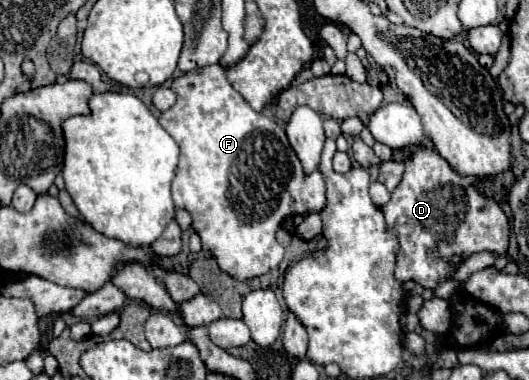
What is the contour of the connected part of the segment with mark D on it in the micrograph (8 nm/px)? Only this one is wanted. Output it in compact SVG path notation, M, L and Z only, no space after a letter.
M426 146L416 148L416 152L404 162L404 166L406 170L402 182L392 192L390 202L382 206L386 226L398 238L396 268L394 268L396 282L402 284L406 280L414 280L422 288L434 288L446 280L446 274L454 272L454 268L446 262L446 258L450 258L452 254L462 254L466 258L484 250L496 252L500 256L506 254L508 238L510 238L508 220L502 208L498 206L498 202L480 190L480 186L486 182L484 178L460 176L434 148L426 148Z

